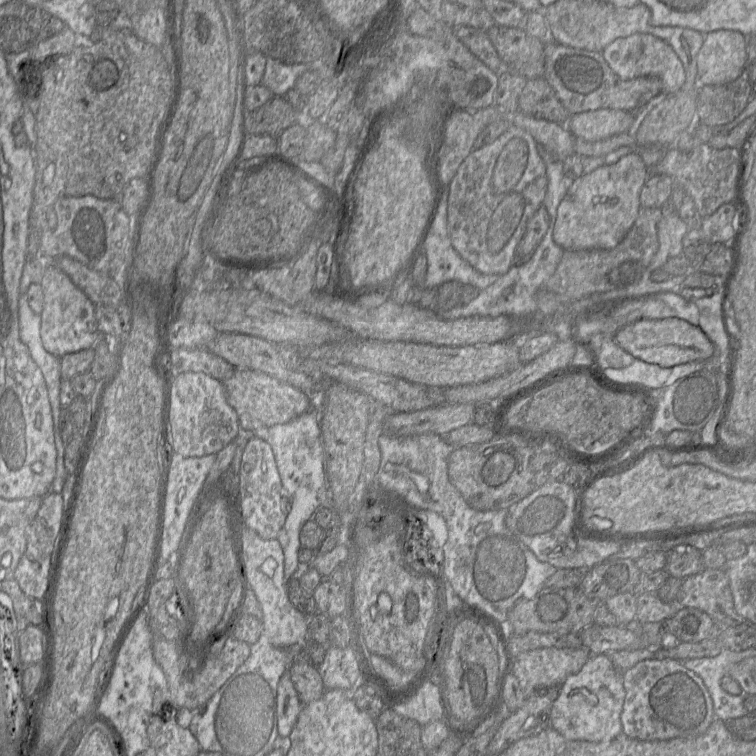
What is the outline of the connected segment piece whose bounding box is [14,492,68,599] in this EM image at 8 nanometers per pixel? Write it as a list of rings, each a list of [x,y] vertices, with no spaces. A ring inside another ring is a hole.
[[[49,492],[43,497],[41,506],[31,523],[25,529],[26,550],[22,555],[14,572],[14,579],[18,582],[20,589],[29,597],[39,598],[51,593],[54,582],[56,556],[58,552],[59,538],[62,533],[64,518],[67,511],[68,498],[64,500],[61,493]]]

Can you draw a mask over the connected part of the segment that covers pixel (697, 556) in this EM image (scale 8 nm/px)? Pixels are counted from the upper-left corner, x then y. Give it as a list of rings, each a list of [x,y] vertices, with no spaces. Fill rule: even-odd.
[[[681,545],[667,553],[666,571],[675,578],[684,580],[704,569],[703,551],[691,545]]]

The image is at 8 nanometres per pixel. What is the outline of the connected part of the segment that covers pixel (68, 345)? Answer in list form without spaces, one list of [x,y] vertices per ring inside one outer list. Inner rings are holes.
[[[54,263],[46,267],[40,284],[44,297],[44,306],[40,314],[40,336],[45,350],[62,357],[68,353],[93,347],[100,338],[95,316],[96,305]]]

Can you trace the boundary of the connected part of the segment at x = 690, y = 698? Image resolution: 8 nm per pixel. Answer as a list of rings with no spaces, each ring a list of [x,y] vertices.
[[[643,660],[621,672],[621,676],[626,691],[621,723],[623,732],[631,738],[642,741],[695,738],[717,719],[704,681],[679,660]]]

